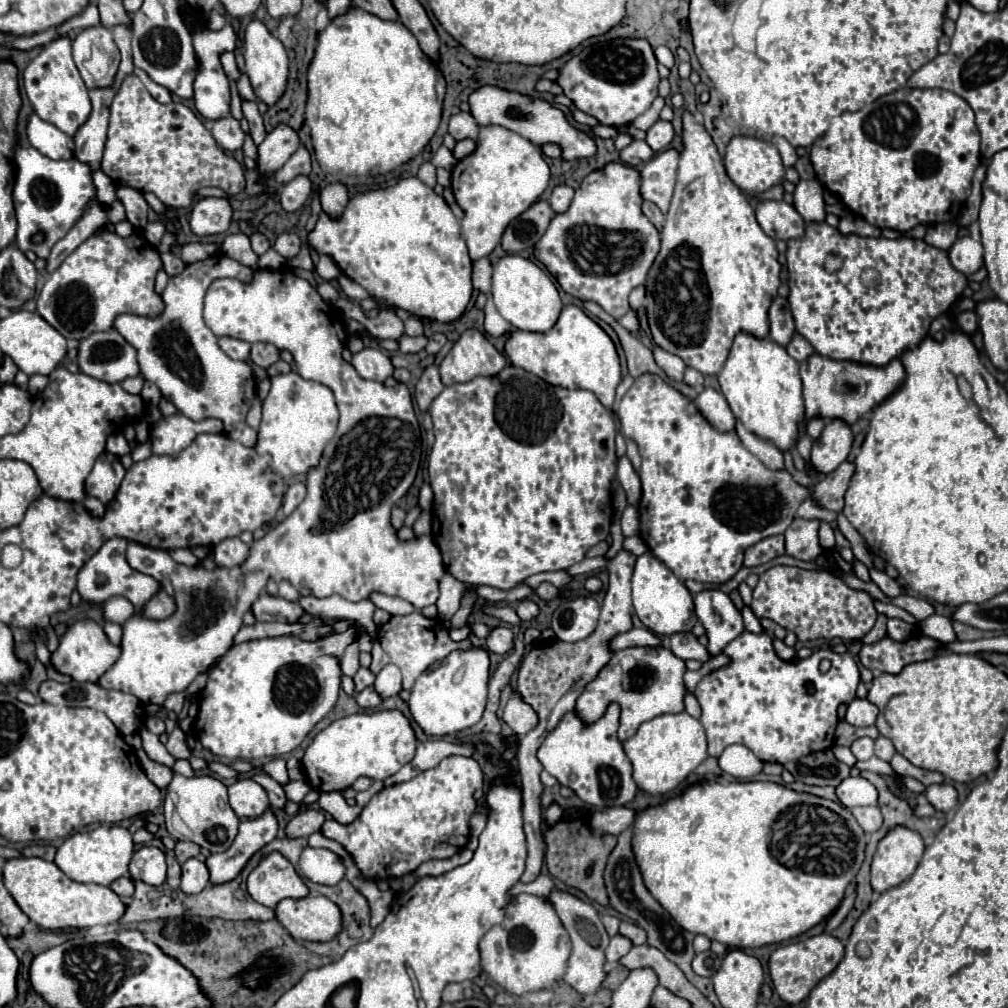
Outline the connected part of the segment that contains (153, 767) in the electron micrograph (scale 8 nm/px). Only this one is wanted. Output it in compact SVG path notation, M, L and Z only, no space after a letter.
M143 749L137 751L137 757L139 757L139 763L141 763L145 775L147 775L159 789L165 789L165 787L171 783L171 779L173 779L173 771L171 771L169 767L151 761L151 759L145 755Z

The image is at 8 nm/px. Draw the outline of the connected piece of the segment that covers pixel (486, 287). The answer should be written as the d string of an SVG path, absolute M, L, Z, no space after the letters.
M487 257L473 263L473 287L481 293L491 293L491 261Z

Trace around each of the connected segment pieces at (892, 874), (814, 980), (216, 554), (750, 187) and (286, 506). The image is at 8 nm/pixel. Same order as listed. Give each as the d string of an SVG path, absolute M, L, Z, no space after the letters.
M907 827L891 829L879 843L871 863L871 887L877 893L885 893L905 883L917 869L925 851L925 843L919 833Z
M827 933L809 937L805 941L799 943L791 943L791 945L783 945L779 949L773 951L771 959L769 959L769 973L771 973L771 981L775 985L775 991L779 993L781 1001L785 1005L797 1005L803 999L809 997L811 989L829 973L835 971L835 965L843 959L843 943Z
M231 537L213 547L213 559L219 567L235 567L241 565L249 555L249 545L245 545L239 537Z
M733 137L731 143L727 145L723 161L731 181L747 193L763 193L785 179L785 167L781 163L781 155L777 147L769 141L759 141L755 137Z
M295 483L287 489L287 493L284 495L284 501L282 504L282 510L285 515L291 515L297 505L305 499L305 485L303 483Z

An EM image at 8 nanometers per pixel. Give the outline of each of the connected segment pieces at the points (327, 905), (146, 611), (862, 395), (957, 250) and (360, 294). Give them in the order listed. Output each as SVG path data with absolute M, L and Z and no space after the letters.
M327 897L283 899L275 913L277 921L299 941L331 941L341 929L339 907Z
M159 591L145 607L143 607L143 615L149 619L167 619L169 615L173 615L177 609L175 599L169 597L165 591Z
M819 353L811 355L807 361L799 363L803 379L803 399L805 399L805 421L811 417L825 419L843 419L847 425L853 425L859 417L871 413L881 401L885 401L895 389L903 385L905 369L899 359L891 361L885 367L859 365L853 361L835 361Z
M965 235L955 241L955 245L949 249L949 259L955 269L959 269L965 275L977 273L983 267L983 245L979 239Z
M341 275L341 277L339 277L339 285L341 285L341 291L343 291L349 299L367 299L367 297L373 297L373 295L369 295L359 283L351 281L347 275Z

